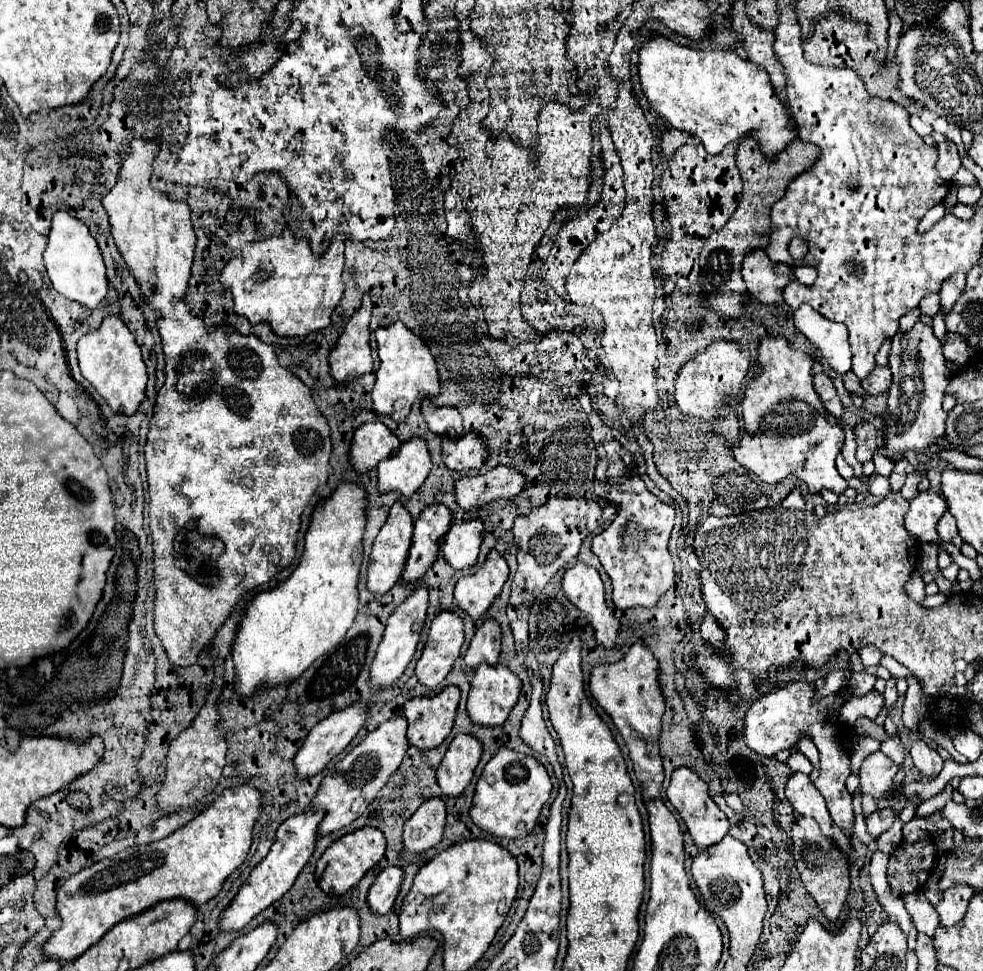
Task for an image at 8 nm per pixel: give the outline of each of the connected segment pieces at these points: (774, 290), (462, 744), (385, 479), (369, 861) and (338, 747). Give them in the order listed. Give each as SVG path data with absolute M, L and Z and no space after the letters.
M762 248L748 252L742 262L742 278L750 296L764 304L780 304L782 290L788 284L790 266L772 262Z
M460 734L452 740L436 772L436 782L444 796L460 796L464 792L474 776L480 756L482 744L474 736Z
M422 438L404 442L394 456L382 460L376 466L378 494L396 490L404 498L410 498L426 480L430 466L430 454Z
M366 826L366 828L354 830L354 832L346 834L346 836L342 836L340 840L336 840L320 856L320 860L316 864L316 880L318 880L318 886L326 894L334 894L334 896L344 894L346 890L350 890L352 886L356 886L362 880L362 876L372 866L376 866L382 860L384 850L386 850L386 840L384 840L384 834L378 828Z
M352 704L352 706L348 706L348 708L340 710L340 712L330 714L326 720L318 722L318 724L310 730L310 734L306 736L302 748L296 752L296 756L294 756L294 760L292 760L292 764L294 764L294 768L296 768L296 778L298 778L298 780L306 780L306 778L312 778L312 776L316 776L318 772L322 772L322 768L324 768L334 756L338 756L338 754L352 742L352 738L358 734L358 730L364 726L366 712L368 712L368 708L366 708L364 704Z

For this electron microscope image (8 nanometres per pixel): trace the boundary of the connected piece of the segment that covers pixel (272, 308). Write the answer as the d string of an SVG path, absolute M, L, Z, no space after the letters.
M288 230L254 242L246 256L232 258L220 282L234 294L234 312L246 316L250 324L270 322L278 336L306 336L330 324L330 316L344 292L344 236L338 234L322 258L316 258L306 240L296 240Z

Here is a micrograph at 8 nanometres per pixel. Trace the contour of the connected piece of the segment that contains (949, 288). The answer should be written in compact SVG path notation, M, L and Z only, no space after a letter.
M952 274L946 282L942 282L942 288L940 288L942 316L946 316L946 312L950 312L950 308L958 300L958 296L962 296L964 288L966 288L966 274Z

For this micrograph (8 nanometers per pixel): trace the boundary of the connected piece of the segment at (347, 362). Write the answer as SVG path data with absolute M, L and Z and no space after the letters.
M364 296L362 306L348 320L344 332L338 336L336 344L330 350L330 356L328 356L330 374L336 382L348 382L372 370L372 356L370 356L370 344L368 344L370 312L372 312L370 296Z

